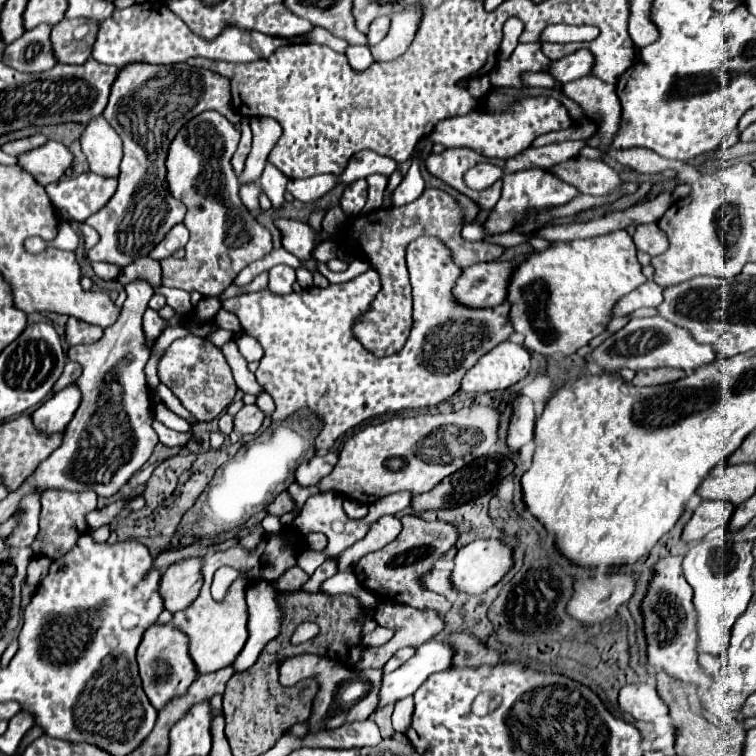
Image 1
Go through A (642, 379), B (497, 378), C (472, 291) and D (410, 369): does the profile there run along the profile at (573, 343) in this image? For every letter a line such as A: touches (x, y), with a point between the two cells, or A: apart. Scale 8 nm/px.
A: apart
B: touches (525, 346)
C: touches (510, 276)
D: touches (508, 319)

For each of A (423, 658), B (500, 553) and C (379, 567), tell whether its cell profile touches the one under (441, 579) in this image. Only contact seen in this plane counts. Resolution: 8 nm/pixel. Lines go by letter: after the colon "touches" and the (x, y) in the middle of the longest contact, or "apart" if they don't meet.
A: apart
B: touches (450, 573)
C: touches (429, 590)

